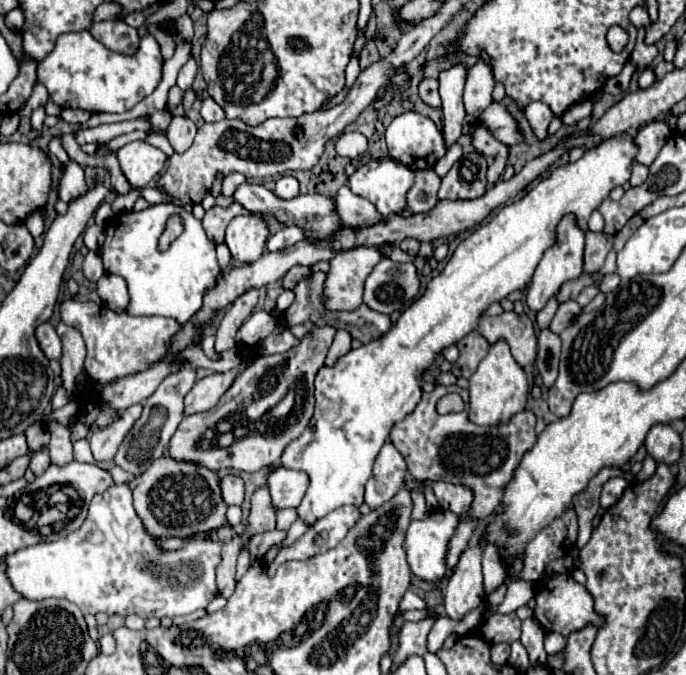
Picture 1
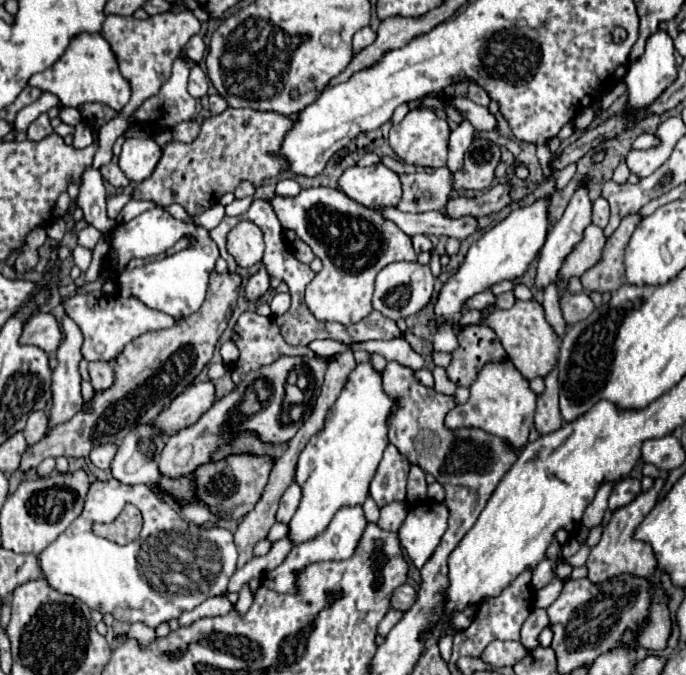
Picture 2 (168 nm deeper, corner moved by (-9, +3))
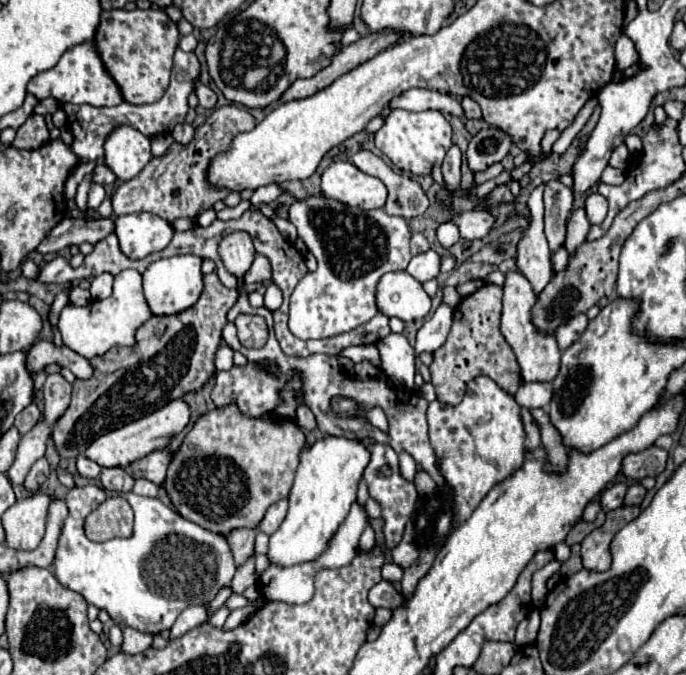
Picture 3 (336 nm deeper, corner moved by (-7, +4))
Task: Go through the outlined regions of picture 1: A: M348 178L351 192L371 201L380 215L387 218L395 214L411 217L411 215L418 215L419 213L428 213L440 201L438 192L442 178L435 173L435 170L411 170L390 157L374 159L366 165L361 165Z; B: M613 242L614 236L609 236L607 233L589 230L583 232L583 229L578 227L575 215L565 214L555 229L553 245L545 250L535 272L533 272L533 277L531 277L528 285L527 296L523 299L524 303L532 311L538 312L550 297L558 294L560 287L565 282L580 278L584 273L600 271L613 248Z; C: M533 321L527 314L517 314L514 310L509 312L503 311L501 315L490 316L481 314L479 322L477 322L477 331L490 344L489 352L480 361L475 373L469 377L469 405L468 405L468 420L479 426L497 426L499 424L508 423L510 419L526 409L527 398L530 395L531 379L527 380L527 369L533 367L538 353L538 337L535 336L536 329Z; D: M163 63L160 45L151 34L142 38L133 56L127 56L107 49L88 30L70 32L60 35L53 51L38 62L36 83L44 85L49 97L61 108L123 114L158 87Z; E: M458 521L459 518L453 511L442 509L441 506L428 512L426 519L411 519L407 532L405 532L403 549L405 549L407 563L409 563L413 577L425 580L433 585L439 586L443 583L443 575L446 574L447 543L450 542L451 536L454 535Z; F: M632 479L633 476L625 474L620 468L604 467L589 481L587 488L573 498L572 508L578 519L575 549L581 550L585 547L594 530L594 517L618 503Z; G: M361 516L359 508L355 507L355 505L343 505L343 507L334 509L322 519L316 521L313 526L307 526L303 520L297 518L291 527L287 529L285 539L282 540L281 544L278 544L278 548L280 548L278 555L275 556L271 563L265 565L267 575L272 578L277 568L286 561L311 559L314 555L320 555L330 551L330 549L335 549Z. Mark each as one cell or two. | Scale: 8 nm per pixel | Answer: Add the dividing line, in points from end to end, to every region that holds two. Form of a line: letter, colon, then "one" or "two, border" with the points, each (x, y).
A: two, border (414, 170), (412, 183), (405, 194), (405, 206), (397, 213)
B: two, border (586, 232), (584, 234), (582, 253), (584, 272)
C: two, border (490, 345), (501, 339), (508, 347), (512, 357), (526, 369)
D: one
E: one
F: two, border (630, 481), (624, 475), (610, 478), (602, 486), (599, 494), (599, 507), (601, 510)
G: two, border (309, 526), (294, 543), (280, 548)

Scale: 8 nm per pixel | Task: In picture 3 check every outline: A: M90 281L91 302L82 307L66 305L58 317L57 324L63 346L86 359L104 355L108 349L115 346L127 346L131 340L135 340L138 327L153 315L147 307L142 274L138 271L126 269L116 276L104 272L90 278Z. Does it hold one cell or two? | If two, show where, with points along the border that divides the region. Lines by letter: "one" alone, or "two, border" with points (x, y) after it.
A: two, border (115, 276), (112, 280), (110, 293), (104, 298), (91, 300)

